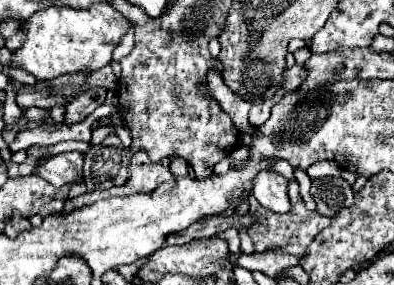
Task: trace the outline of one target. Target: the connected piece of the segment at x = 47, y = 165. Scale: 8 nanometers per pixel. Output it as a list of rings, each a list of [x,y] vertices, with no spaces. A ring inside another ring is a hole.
[[[67,152],[43,158],[37,164],[37,174],[55,186],[73,184],[83,180],[83,154]]]

